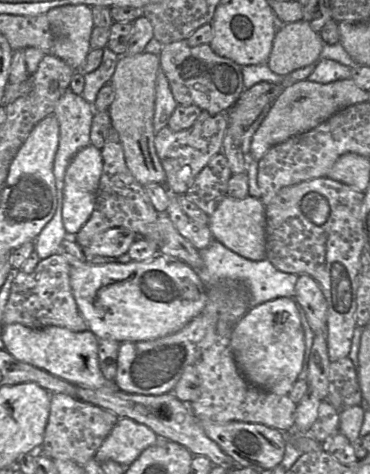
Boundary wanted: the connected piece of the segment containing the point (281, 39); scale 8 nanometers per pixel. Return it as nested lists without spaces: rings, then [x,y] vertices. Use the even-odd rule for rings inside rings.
[[[304,20],[281,25],[274,37],[272,50],[267,60],[268,67],[278,75],[288,75],[316,63],[320,59],[323,44],[320,34],[314,32]]]

